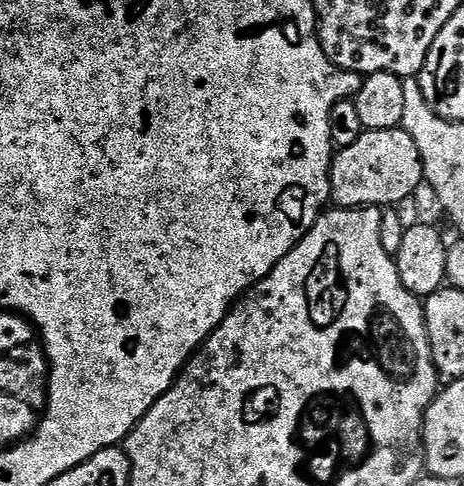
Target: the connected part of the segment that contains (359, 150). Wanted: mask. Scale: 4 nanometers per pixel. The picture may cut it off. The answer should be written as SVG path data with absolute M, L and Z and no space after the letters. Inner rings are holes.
M402 127L398 129L369 129L350 147L339 150L332 159L331 200L341 209L362 209L365 207L396 207L409 200L421 184L425 184L424 160L418 151L418 143Z

